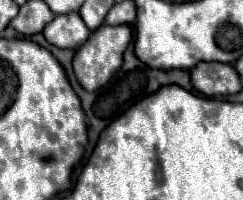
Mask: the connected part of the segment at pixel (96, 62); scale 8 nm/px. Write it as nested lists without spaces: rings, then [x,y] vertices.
[[[102,25],[102,27],[98,27],[90,35],[90,39],[74,55],[74,73],[76,73],[78,83],[86,91],[98,91],[98,89],[106,87],[108,81],[112,79],[112,75],[122,67],[122,53],[126,51],[130,39],[132,39],[132,29],[128,25],[118,25],[118,27]]]

